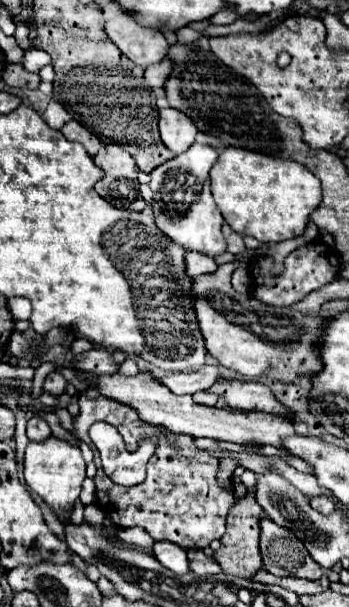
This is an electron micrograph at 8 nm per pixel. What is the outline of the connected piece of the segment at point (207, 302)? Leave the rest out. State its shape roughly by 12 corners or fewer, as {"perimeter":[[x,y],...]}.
{"perimeter":[[239,263],[191,281],[205,349],[245,377],[293,381],[327,313],[273,307],[231,287]]}

